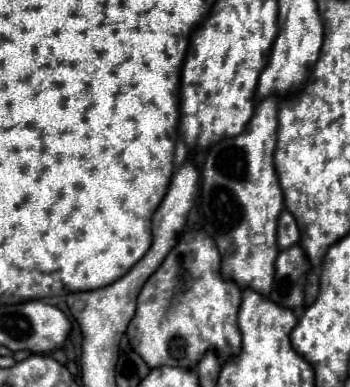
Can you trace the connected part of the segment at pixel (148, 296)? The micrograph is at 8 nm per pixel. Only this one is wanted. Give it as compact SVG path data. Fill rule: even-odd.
M186 230L180 242L170 250L162 266L148 278L140 292L140 304L128 326L130 346L144 358L150 368L156 366L184 366L194 368L204 352L216 350L220 358L240 352L240 330L237 315L242 300L242 290L234 280L226 280L220 272L222 256L216 242L202 230Z

